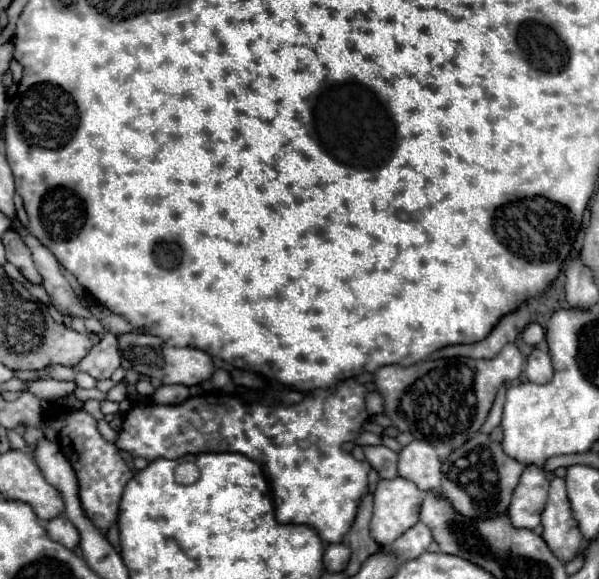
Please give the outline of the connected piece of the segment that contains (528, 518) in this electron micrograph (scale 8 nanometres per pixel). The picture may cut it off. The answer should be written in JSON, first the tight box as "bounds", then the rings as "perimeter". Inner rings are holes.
{"bounds":[509,465,549,529],"perimeter":[[[527,465],[511,497],[509,519],[519,529],[535,529],[541,523],[549,481],[541,467]]]}

